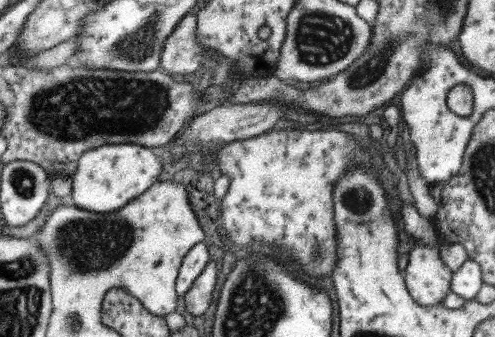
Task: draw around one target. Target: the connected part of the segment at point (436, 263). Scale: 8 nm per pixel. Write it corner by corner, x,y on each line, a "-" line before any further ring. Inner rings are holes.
436,230
434,235
434,246
417,243
409,250
406,267
401,272
407,293
419,306
433,307
441,304
450,292
452,272
441,260
441,242

